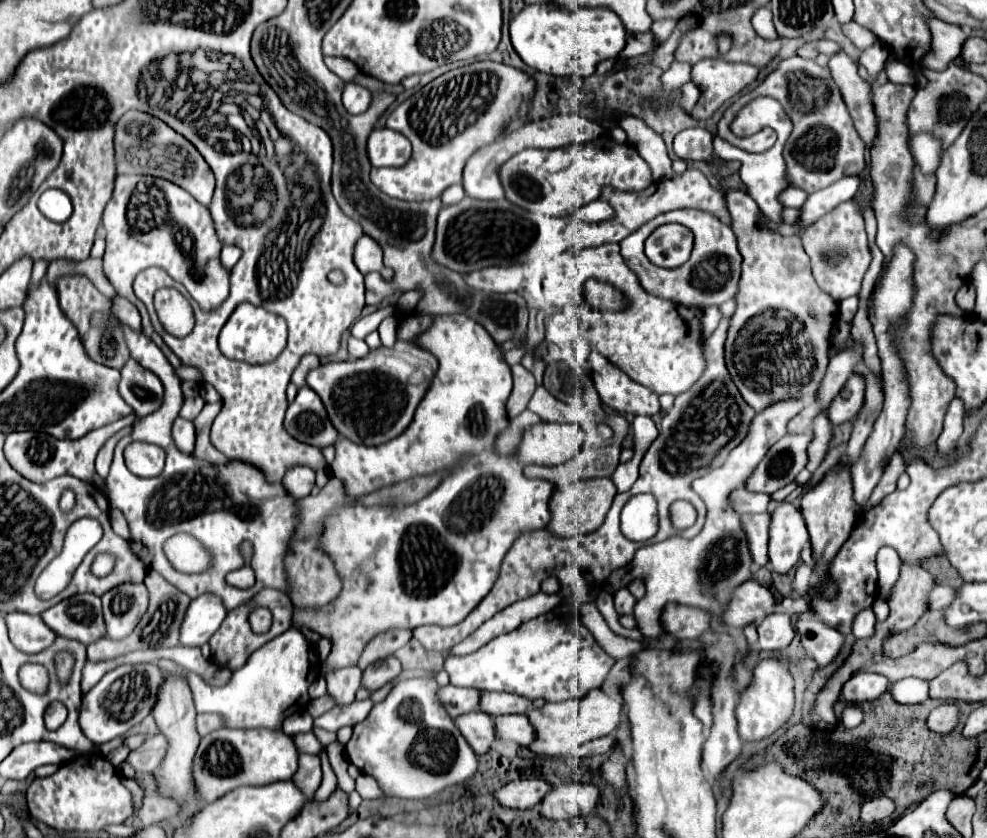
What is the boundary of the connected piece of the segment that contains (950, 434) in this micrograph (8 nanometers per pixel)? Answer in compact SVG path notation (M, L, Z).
M955 397L949 403L949 409L947 409L945 421L943 421L943 431L941 431L939 439L937 439L939 451L949 453L957 445L957 441L959 441L959 437L963 433L963 413L965 413L965 407L963 407L961 399Z

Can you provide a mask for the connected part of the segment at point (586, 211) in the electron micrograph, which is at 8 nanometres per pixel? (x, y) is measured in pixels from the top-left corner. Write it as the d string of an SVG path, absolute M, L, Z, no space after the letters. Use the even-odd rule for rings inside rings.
M593 201L589 205L585 205L583 209L579 209L577 213L583 221L589 221L589 223L597 223L597 221L605 221L605 219L611 219L613 217L613 209L609 207L607 201Z

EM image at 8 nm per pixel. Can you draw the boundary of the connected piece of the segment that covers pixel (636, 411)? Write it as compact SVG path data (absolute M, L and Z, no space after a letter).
M593 353L591 357L593 367L593 383L601 397L601 401L619 411L619 413L631 413L631 415L655 415L661 411L657 395L623 375L619 367L613 367L607 359L603 359L599 353Z

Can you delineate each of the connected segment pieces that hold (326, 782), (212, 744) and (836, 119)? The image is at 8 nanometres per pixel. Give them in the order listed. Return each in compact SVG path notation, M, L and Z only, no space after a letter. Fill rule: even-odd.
M319 755L322 766L322 782L316 791L314 799L317 802L327 800L337 787L336 775L330 766L327 755Z
M217 729L201 739L195 755L193 775L197 793L211 803L221 795L243 785L269 785L287 781L297 771L299 751L289 735L271 729Z
M803 57L785 59L771 75L767 75L767 79L757 89L739 97L725 111L717 125L717 136L752 153L770 149L777 139L776 132L770 128L761 130L749 138L740 138L731 132L729 125L739 113L741 105L747 105L757 97L777 99L793 121L793 135L789 137L783 153L791 185L801 187L807 193L813 193L829 187L831 183L847 175L855 175L865 169L865 145L853 127L853 119L845 107L845 99L841 99L841 91L837 91L837 83L833 83L833 77L829 75L827 67L821 67L815 61Z

